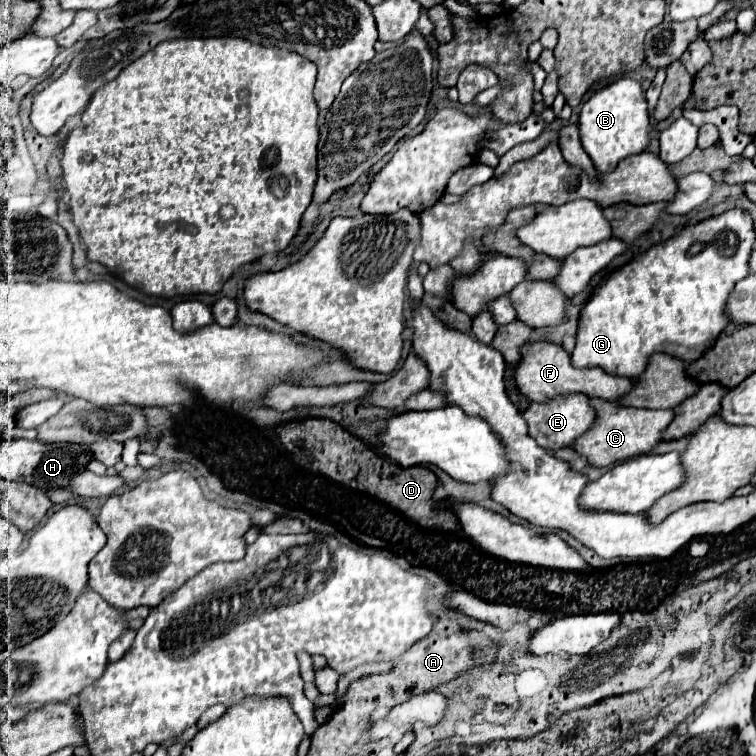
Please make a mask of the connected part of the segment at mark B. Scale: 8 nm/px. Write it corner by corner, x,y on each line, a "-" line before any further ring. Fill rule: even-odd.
619,78
605,86
603,90
595,92
585,104
579,114
579,132
581,142
589,158
593,160
593,166
599,172
611,172
617,168
617,164
627,158
635,156
647,150
651,142
651,120
647,112
647,100
645,92
641,90
639,82
633,78

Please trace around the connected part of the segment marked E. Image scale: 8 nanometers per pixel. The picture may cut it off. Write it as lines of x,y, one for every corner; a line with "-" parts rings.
583,394
559,396
557,400
549,400
549,402
531,402
529,408
523,412
523,418
529,424
529,434
545,450
557,450
557,448
567,448
575,444
575,440
583,436
587,430
591,430
597,420
595,408
591,408
589,398

